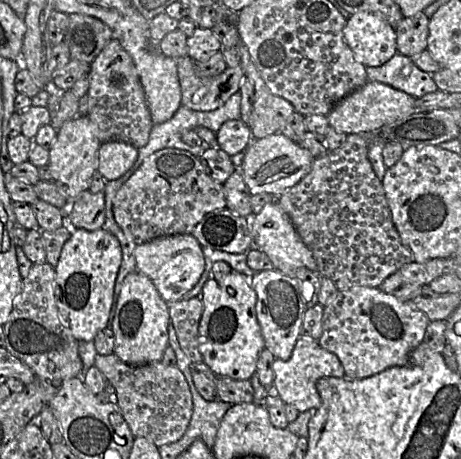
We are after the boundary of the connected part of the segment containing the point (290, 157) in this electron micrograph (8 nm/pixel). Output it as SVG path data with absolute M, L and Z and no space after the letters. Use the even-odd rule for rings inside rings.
M279 132L264 138L252 139L245 151L242 167L238 171L251 195L268 193L279 197L309 173L313 161L314 158L308 150Z

